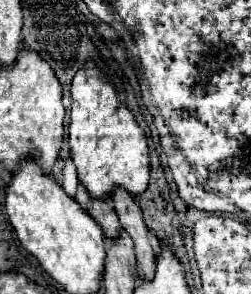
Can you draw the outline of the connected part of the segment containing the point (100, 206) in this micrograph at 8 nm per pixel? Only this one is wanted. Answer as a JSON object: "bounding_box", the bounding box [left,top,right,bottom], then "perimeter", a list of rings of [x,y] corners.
{"bounding_box":[74,182,120,236],"perimeter":[[[78,182],[74,198],[102,226],[106,236],[118,234],[120,222],[118,222],[118,216],[116,216],[114,208],[112,208],[110,200],[106,200],[106,198],[90,198],[90,194],[86,194],[86,186],[82,186],[82,182]]]}

